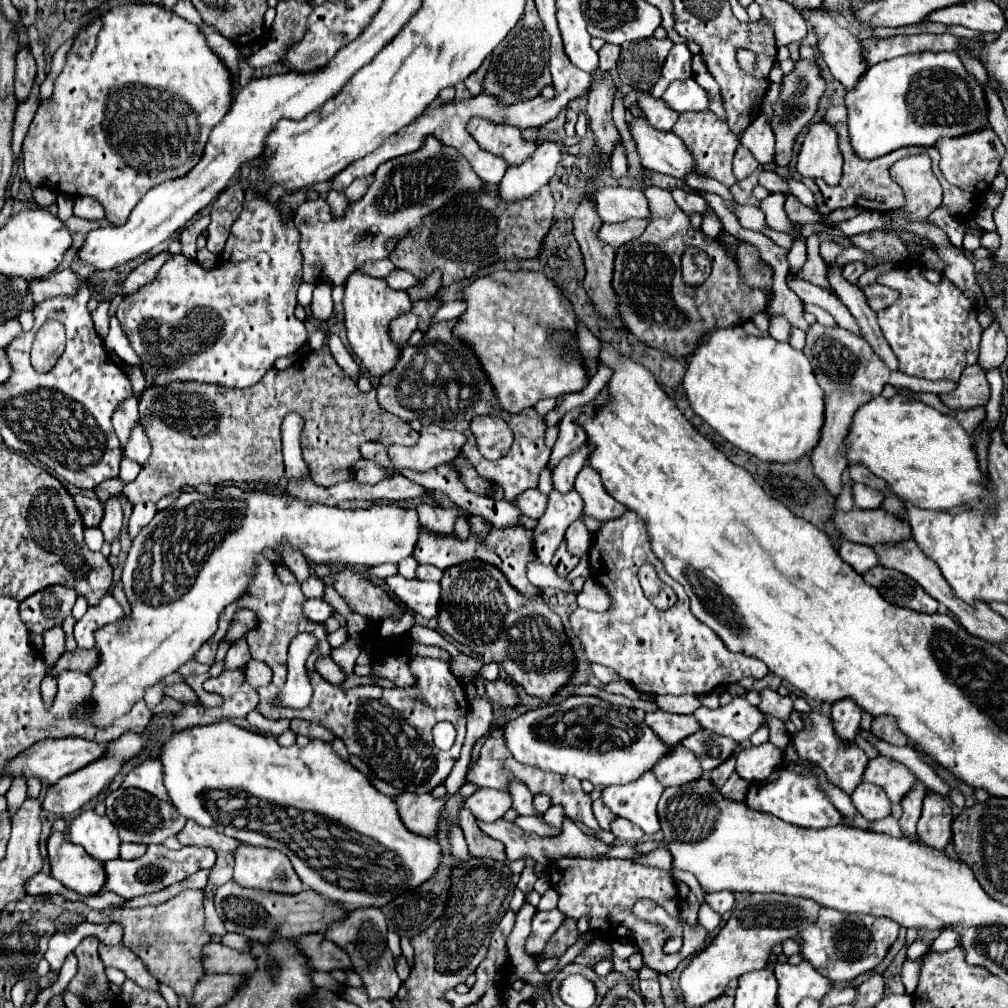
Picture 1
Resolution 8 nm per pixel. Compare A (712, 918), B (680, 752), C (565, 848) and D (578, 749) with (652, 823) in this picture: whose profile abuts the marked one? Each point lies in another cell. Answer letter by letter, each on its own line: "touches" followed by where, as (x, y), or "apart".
A: apart
B: touches (657, 779)
C: apart
D: touches (629, 781)

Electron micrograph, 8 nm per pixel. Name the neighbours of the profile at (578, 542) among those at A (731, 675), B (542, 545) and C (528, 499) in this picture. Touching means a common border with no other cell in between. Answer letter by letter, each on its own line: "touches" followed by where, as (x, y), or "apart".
A: touches (589, 545)
B: touches (566, 528)
C: apart

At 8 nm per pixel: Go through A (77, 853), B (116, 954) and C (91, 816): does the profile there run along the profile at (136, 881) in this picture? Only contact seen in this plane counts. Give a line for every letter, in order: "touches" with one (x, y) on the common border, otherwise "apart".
A: touches (104, 875)
B: apart
C: touches (110, 859)

